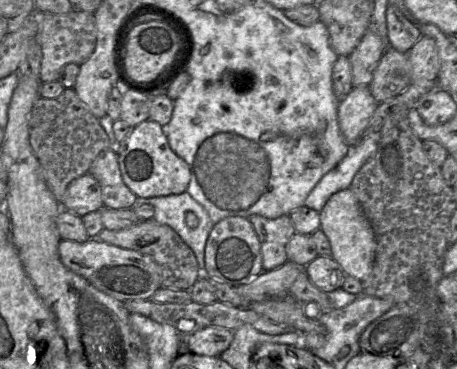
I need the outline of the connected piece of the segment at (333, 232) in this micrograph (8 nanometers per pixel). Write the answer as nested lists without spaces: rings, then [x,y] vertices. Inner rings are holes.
[[[348,188],[333,194],[320,212],[320,221],[320,229],[330,241],[331,257],[341,266],[346,275],[359,281],[365,280],[372,270],[376,239],[353,192]]]

